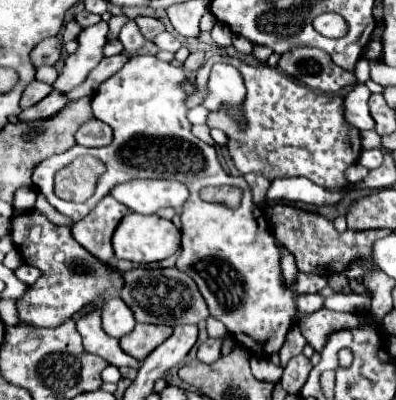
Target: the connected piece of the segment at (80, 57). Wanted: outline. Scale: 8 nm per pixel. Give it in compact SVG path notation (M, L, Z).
M101 20L99 24L89 26L79 34L79 48L65 60L63 72L53 84L55 92L65 96L75 86L79 86L87 78L87 74L103 60L103 44L107 42L107 30L107 22Z

